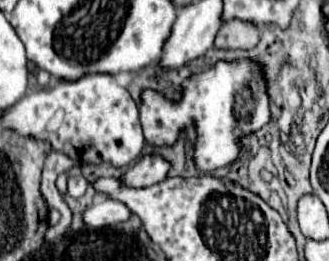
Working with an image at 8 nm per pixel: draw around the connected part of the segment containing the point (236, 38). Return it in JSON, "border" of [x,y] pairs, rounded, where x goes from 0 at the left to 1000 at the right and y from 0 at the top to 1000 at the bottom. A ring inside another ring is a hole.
{"border":[[[699,73],[657,134],[650,180],[663,188],[766,188],[790,157],[790,111],[772,88]]]}

